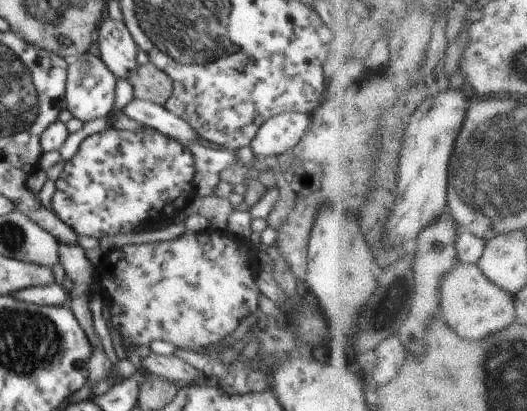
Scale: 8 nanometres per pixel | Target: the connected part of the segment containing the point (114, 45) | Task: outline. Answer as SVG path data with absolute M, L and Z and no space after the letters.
M104 16L104 19L99 24L99 56L101 60L105 63L105 66L116 76L117 79L127 79L129 73L139 67L136 59L136 54L138 53L137 43L133 40L129 29L123 20L113 20L109 16Z

